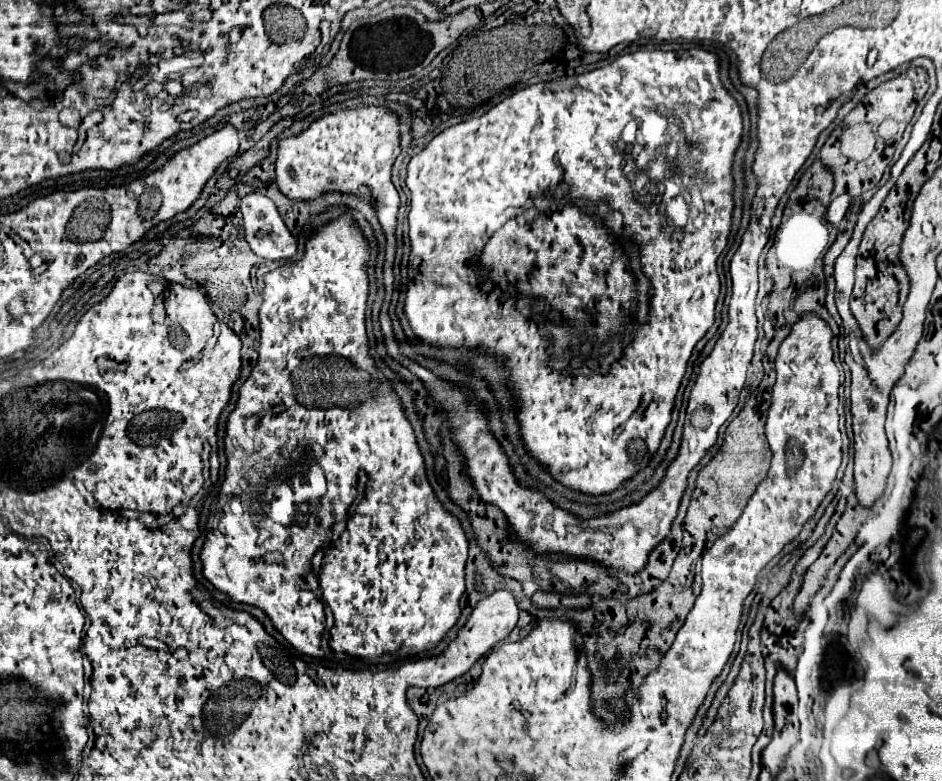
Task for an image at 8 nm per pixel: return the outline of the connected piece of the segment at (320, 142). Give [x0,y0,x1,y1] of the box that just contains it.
[275,105,399,307]

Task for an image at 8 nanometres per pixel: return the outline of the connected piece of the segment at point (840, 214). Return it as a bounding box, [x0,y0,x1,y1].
[827,195,851,225]

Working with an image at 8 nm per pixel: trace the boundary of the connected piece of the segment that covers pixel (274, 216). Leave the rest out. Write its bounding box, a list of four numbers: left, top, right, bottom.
[241,193,297,261]

